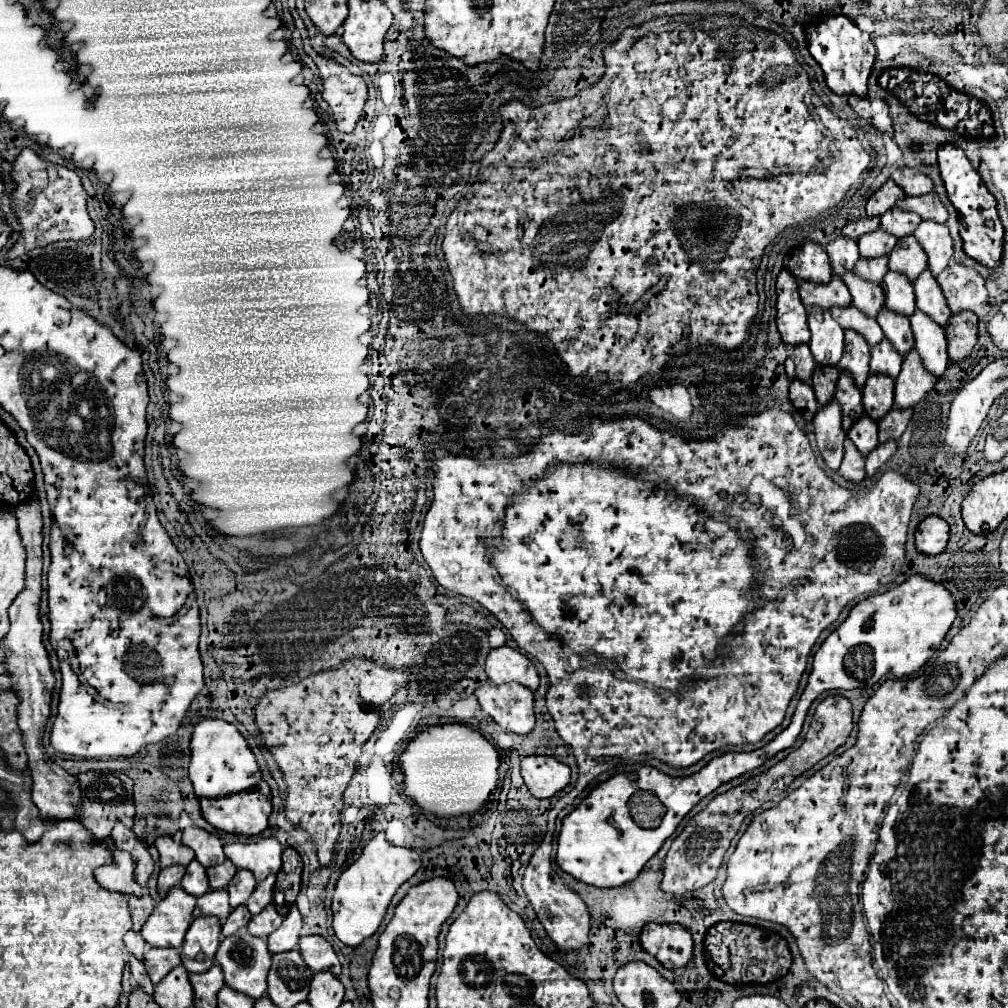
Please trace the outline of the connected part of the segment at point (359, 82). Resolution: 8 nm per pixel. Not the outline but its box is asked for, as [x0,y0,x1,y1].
[292,15,368,133]

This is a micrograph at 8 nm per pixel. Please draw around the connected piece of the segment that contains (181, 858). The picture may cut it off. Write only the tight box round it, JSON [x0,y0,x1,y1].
[154,835,194,867]

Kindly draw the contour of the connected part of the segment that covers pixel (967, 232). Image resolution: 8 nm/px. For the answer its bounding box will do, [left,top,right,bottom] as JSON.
[938,143,1004,267]

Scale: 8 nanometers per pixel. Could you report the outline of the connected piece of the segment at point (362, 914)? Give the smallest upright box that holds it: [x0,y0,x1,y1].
[332,833,420,947]

